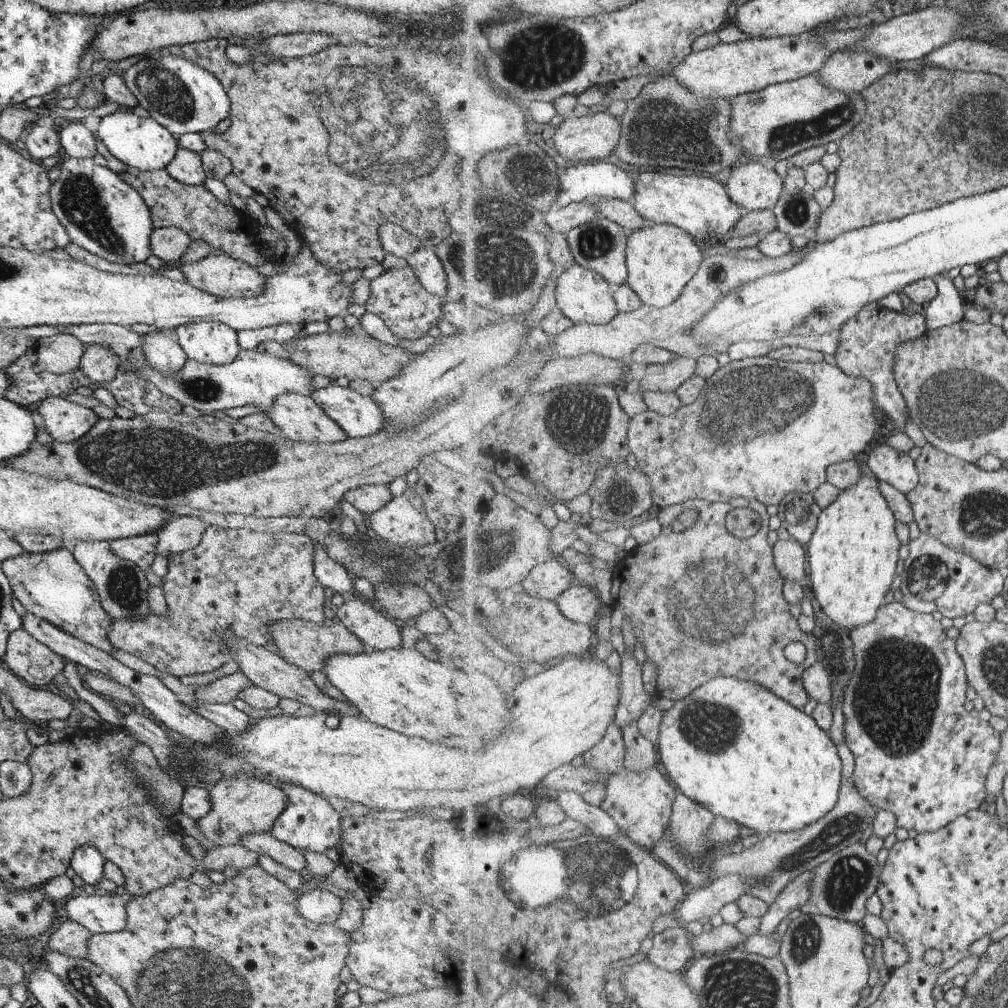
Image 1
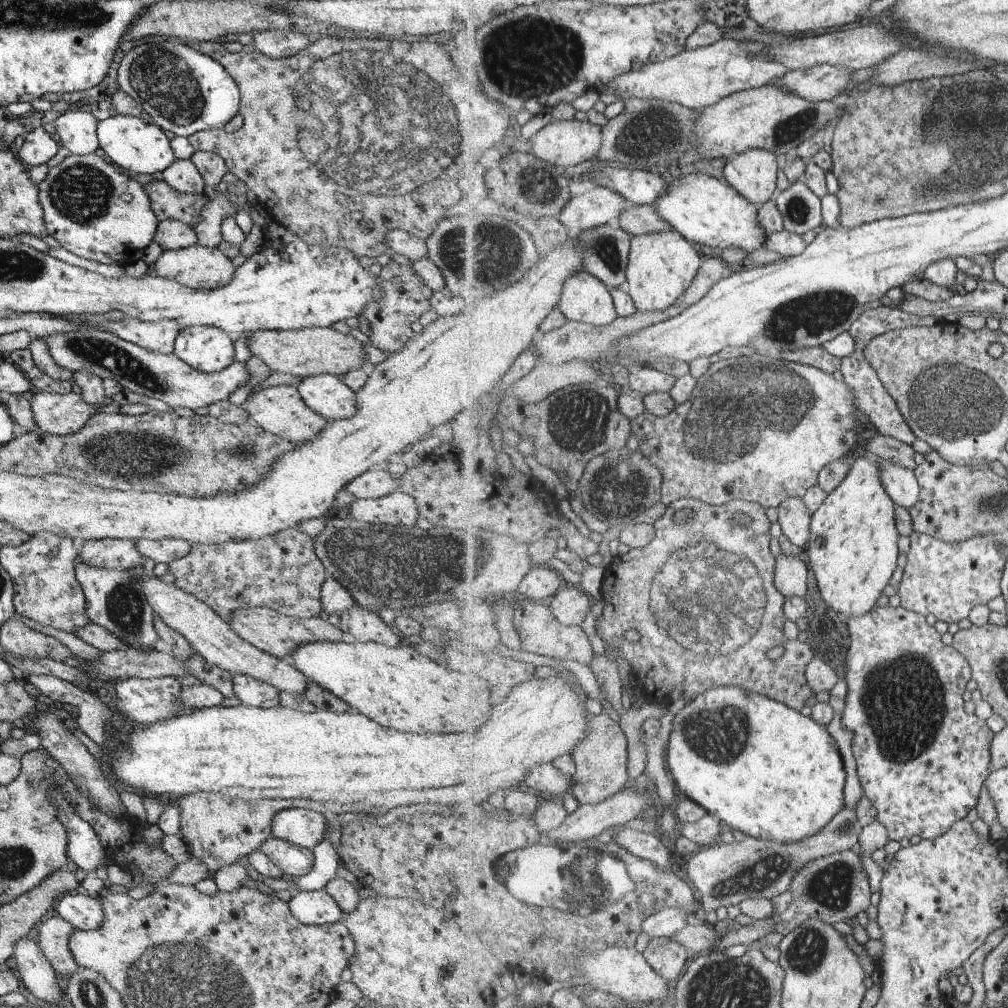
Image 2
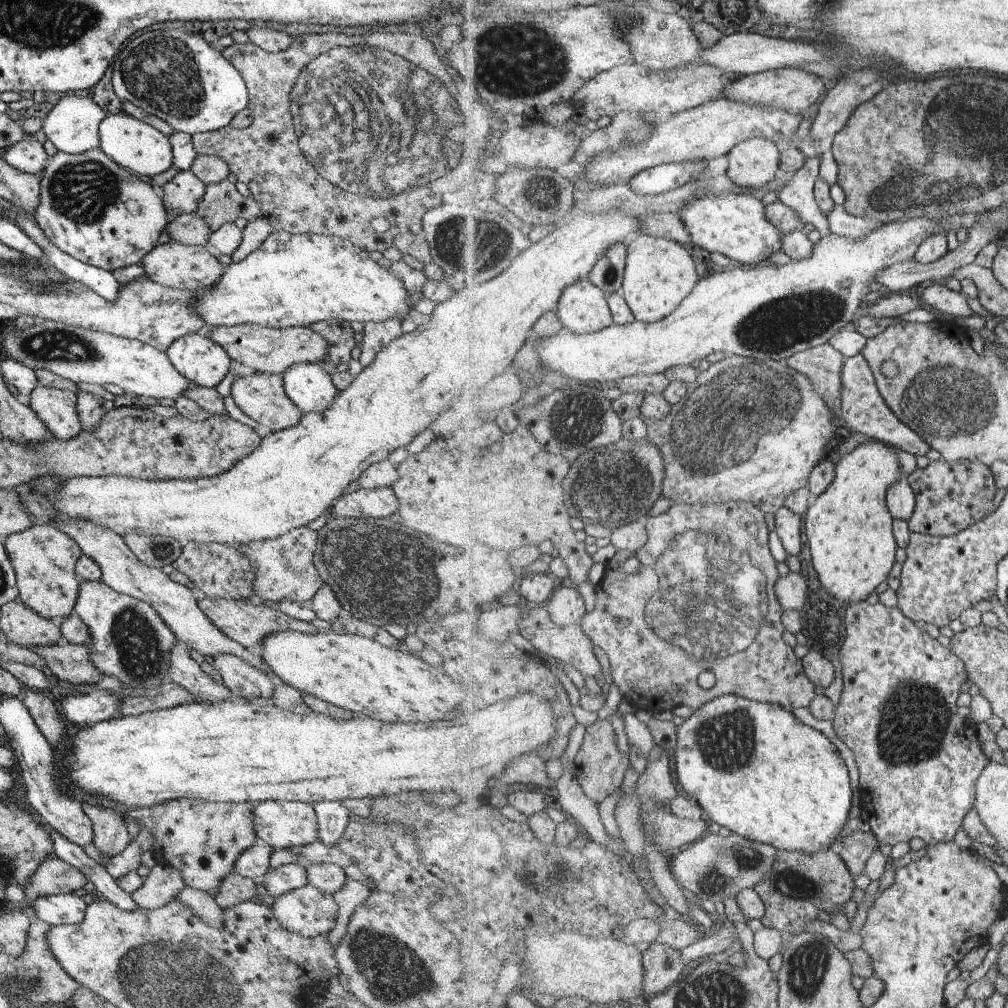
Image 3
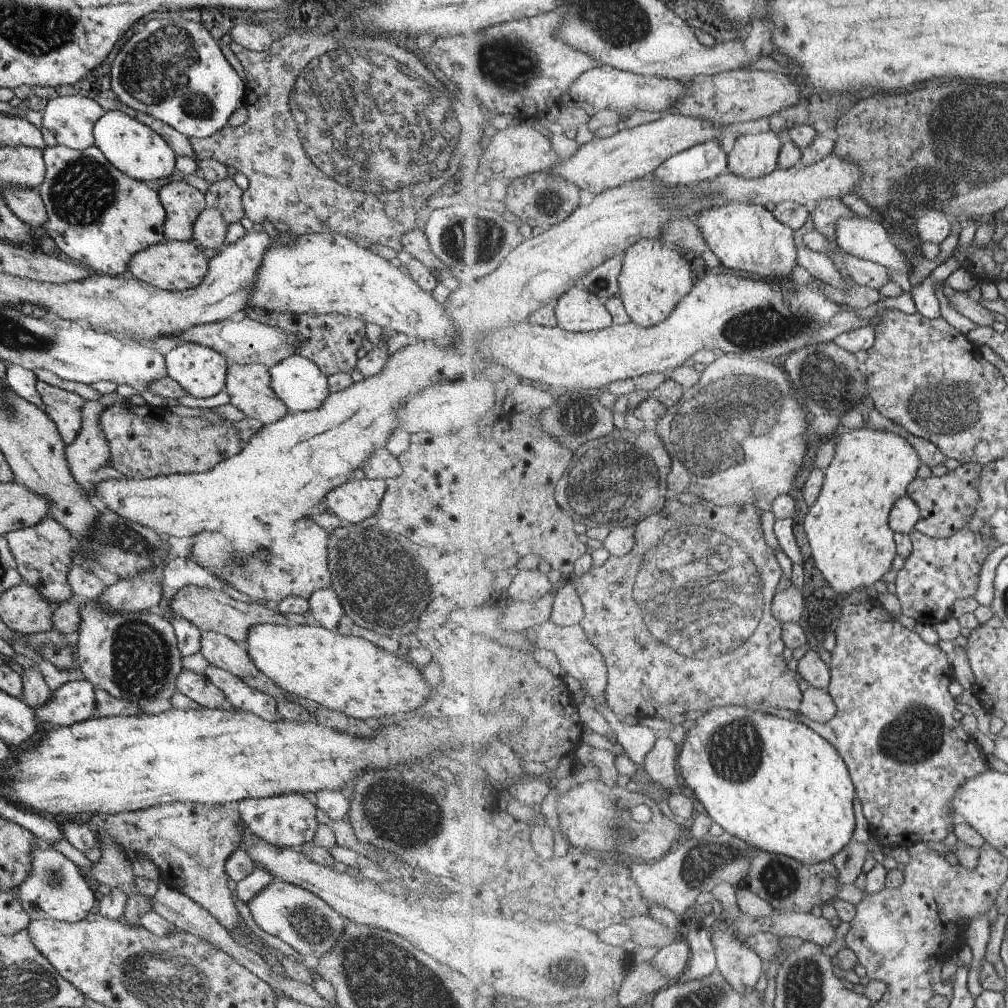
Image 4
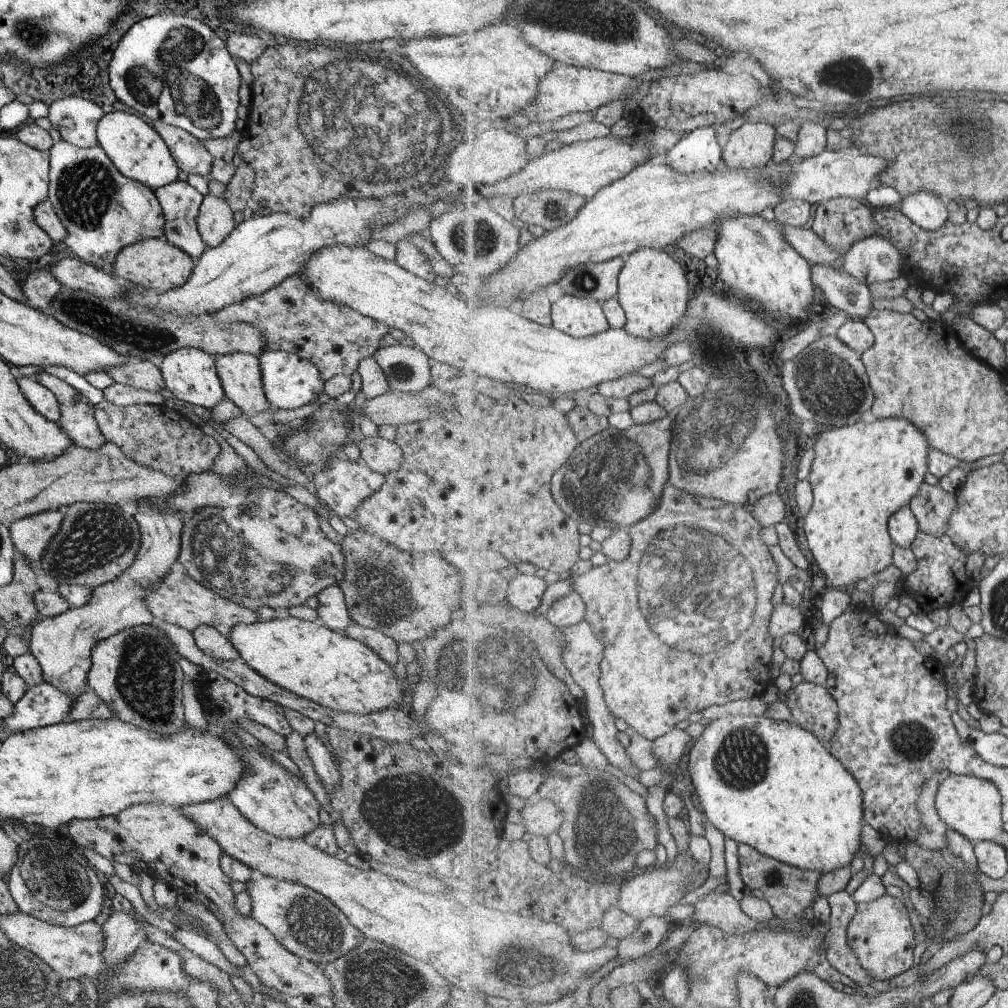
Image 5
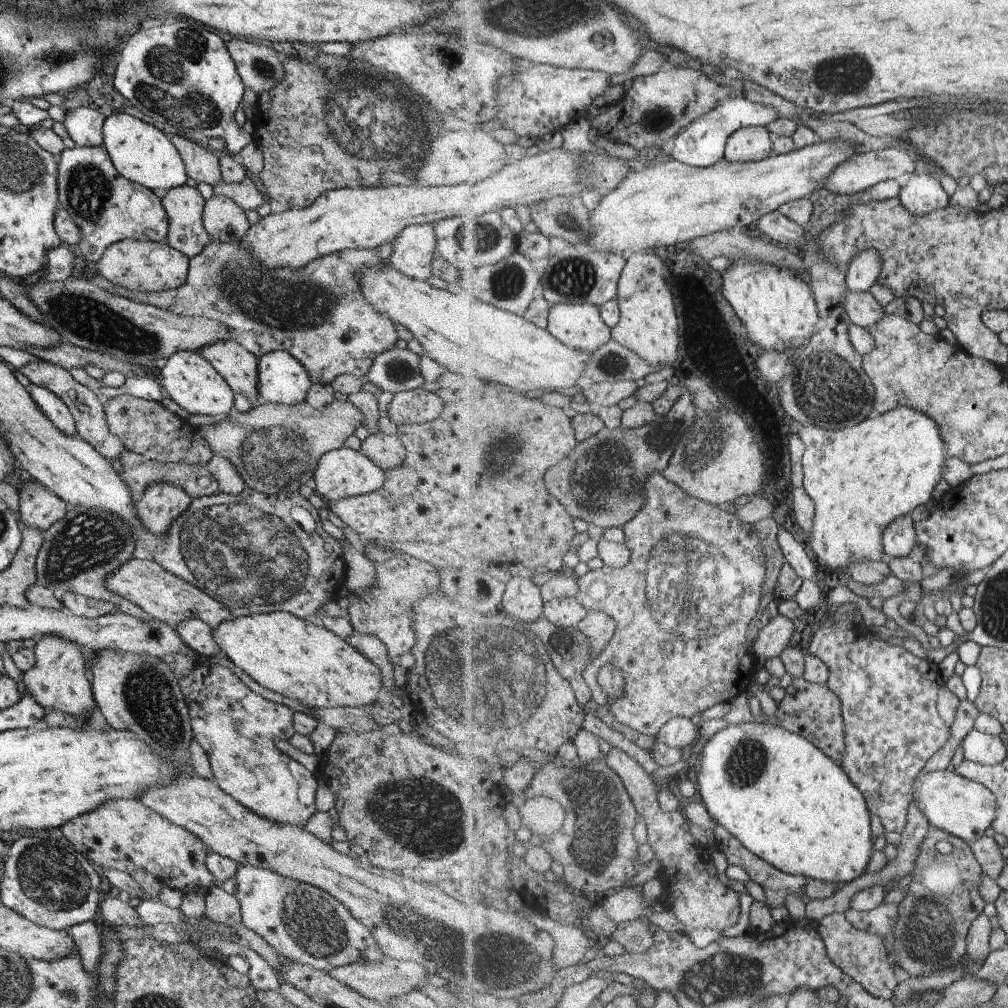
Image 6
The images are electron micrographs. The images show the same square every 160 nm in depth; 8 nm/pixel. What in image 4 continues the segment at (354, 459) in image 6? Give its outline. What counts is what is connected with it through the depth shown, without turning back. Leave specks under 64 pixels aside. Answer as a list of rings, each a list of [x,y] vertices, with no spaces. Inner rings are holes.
[[[349,479],[326,493],[322,509],[342,522],[359,524],[364,518],[376,514],[385,489],[386,481],[383,479]]]

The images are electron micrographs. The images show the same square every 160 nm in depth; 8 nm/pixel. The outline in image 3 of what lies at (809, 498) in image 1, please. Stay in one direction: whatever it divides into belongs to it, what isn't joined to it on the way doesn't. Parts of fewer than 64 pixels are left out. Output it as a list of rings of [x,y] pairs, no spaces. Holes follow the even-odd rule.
[[[782,507],[779,512],[774,515],[776,521],[775,531],[784,546],[784,549],[791,556],[801,554],[801,546],[803,546],[803,536],[801,536],[801,516]]]

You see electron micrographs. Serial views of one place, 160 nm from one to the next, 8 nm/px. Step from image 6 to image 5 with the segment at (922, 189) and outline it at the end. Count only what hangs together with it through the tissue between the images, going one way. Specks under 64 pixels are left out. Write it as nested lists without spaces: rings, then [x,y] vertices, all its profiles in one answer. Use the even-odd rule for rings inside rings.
[[[923,191],[905,197],[901,209],[916,225],[927,232],[935,232],[949,223],[946,201],[938,194]]]

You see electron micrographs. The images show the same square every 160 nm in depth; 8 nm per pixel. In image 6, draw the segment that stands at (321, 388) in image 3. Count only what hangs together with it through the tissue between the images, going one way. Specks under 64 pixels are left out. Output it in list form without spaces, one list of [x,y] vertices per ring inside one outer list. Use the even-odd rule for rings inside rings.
[[[271,351],[260,356],[257,376],[256,389],[265,403],[299,404],[312,383],[303,365],[285,351]]]

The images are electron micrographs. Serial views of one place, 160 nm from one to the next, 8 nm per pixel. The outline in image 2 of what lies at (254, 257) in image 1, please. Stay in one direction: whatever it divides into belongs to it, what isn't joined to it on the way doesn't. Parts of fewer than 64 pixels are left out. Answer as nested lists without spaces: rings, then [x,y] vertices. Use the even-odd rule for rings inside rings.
[[[153,180],[142,185],[149,198],[151,212],[157,221],[179,220],[193,228],[193,224],[202,221],[207,197],[201,194],[183,194],[169,188],[163,180]]]

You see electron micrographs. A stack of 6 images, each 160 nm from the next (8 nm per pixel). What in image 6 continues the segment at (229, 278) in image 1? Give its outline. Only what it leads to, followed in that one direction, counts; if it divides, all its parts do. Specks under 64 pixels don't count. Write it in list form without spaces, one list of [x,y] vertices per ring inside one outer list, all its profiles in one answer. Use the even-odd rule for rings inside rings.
[[[123,239],[110,244],[95,264],[96,275],[112,285],[132,291],[159,293],[177,288],[185,282],[188,258],[166,242]]]

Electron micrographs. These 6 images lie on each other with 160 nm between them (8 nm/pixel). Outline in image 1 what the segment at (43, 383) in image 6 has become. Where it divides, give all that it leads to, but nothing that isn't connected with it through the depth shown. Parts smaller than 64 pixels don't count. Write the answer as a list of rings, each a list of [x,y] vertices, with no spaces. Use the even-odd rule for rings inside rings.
[[[48,397],[35,406],[43,420],[45,432],[54,442],[74,442],[98,419],[93,410],[73,404],[62,397]]]

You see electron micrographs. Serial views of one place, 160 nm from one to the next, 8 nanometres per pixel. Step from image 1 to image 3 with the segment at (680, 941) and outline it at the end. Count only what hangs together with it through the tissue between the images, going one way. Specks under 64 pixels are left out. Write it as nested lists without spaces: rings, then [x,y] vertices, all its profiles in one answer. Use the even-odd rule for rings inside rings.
[[[661,945],[650,946],[643,953],[642,962],[645,970],[642,996],[668,990],[681,979],[686,966],[679,951]]]

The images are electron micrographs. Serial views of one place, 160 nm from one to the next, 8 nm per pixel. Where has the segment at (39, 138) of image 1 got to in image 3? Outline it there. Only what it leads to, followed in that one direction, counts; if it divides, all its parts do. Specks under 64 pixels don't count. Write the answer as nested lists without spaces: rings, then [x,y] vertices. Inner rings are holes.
[[[25,138],[7,149],[2,160],[19,172],[41,176],[47,158],[43,146],[37,140]]]

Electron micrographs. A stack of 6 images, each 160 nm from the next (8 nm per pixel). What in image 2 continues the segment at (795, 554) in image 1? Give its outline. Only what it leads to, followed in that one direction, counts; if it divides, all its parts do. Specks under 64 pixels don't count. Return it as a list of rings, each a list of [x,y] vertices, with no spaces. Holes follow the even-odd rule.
[[[780,554],[776,558],[776,588],[786,598],[807,594],[807,564],[795,554]]]

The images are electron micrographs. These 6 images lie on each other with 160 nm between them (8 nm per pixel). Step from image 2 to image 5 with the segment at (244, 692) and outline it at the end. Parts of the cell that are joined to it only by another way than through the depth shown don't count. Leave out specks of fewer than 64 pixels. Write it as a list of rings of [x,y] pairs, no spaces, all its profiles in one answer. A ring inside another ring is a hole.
[[[199,625],[195,630],[192,630],[191,634],[195,646],[203,654],[211,658],[222,661],[234,661],[240,657],[230,640],[212,626]]]

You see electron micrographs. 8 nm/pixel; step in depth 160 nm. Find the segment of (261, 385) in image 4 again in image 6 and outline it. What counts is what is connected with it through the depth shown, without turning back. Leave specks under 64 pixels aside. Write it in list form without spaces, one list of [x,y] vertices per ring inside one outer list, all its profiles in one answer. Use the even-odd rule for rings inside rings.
[[[233,340],[217,341],[197,351],[215,369],[215,372],[227,383],[234,395],[244,396],[248,401],[257,394],[257,361],[248,350]]]

